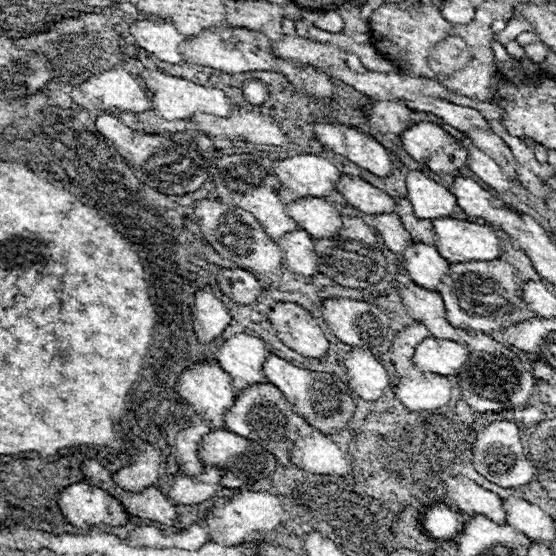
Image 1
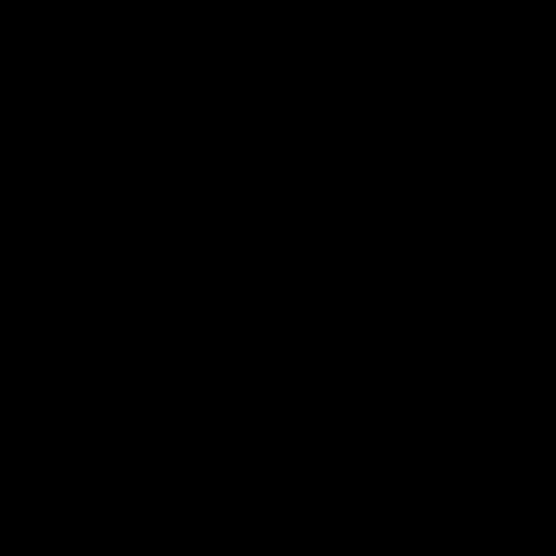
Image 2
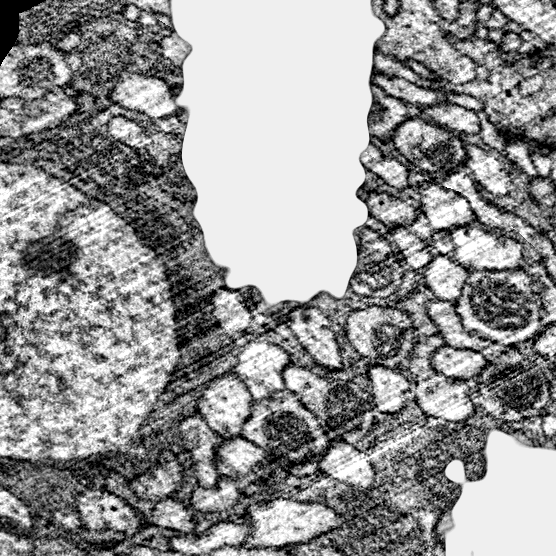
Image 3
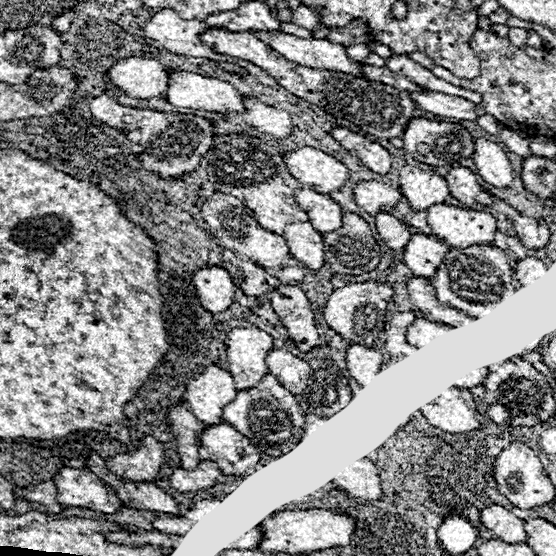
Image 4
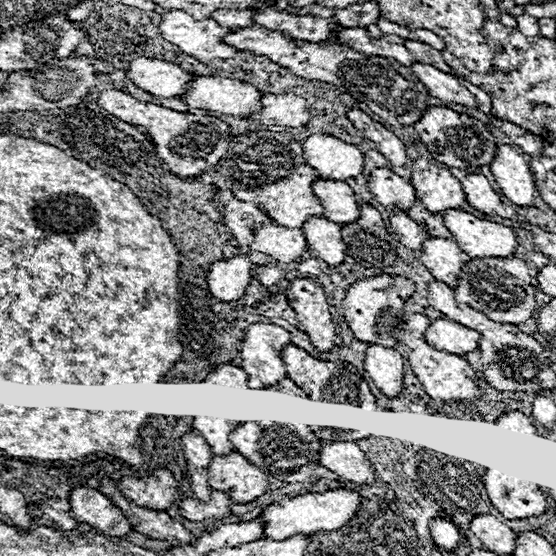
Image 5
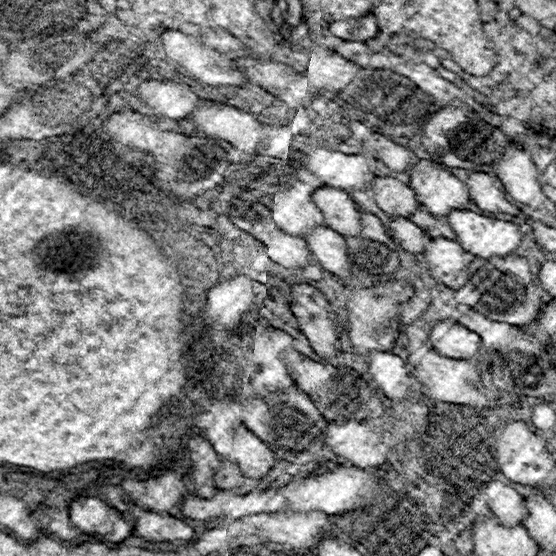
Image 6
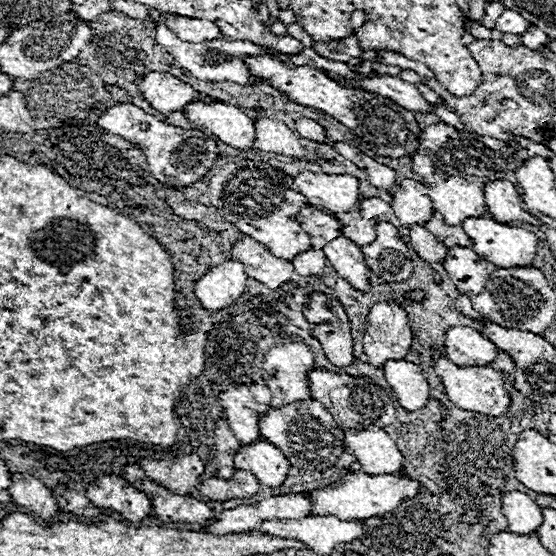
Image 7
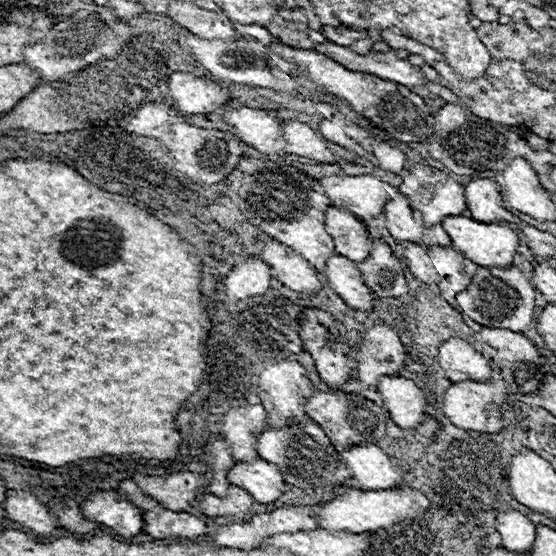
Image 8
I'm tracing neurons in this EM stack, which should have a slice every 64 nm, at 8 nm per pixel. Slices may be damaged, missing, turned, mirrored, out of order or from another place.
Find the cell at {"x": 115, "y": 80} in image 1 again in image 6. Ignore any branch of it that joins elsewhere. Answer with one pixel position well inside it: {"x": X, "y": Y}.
{"x": 169, "y": 101}

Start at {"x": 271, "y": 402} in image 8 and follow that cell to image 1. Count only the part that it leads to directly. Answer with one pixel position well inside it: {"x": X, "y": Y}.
{"x": 242, "y": 356}

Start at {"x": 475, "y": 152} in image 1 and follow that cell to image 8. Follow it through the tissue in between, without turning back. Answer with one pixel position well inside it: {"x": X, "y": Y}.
{"x": 524, "y": 193}

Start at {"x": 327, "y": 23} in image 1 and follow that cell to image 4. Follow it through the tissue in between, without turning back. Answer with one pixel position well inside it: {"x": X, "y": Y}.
{"x": 307, "y": 17}

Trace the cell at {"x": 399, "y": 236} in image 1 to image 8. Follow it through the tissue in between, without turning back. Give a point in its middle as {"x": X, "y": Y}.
{"x": 425, "y": 269}

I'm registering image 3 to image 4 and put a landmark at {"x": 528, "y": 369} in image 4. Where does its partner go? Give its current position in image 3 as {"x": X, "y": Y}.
{"x": 528, "y": 359}

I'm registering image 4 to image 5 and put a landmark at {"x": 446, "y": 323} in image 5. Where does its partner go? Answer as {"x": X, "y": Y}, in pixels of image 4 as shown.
{"x": 429, "y": 321}

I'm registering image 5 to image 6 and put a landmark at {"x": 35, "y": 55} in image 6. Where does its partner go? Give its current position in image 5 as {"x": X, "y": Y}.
{"x": 38, "y": 34}

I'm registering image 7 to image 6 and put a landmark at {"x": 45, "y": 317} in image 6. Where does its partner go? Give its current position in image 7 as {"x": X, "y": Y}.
{"x": 32, "y": 310}

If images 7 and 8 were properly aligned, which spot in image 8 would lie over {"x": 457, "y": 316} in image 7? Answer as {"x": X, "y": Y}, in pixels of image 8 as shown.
{"x": 449, "y": 332}

